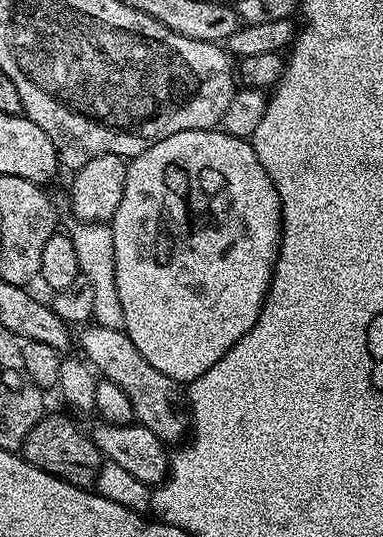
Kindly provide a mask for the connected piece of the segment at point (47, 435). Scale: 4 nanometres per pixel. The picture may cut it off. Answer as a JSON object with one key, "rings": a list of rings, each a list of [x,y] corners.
{"rings":[[[58,412],[52,413],[51,416],[50,413],[43,415],[42,420],[32,426],[20,452],[32,466],[77,488],[89,489],[97,485],[98,472],[104,463],[102,451],[94,445],[89,435],[85,431],[81,432],[68,417],[61,416]]]}

